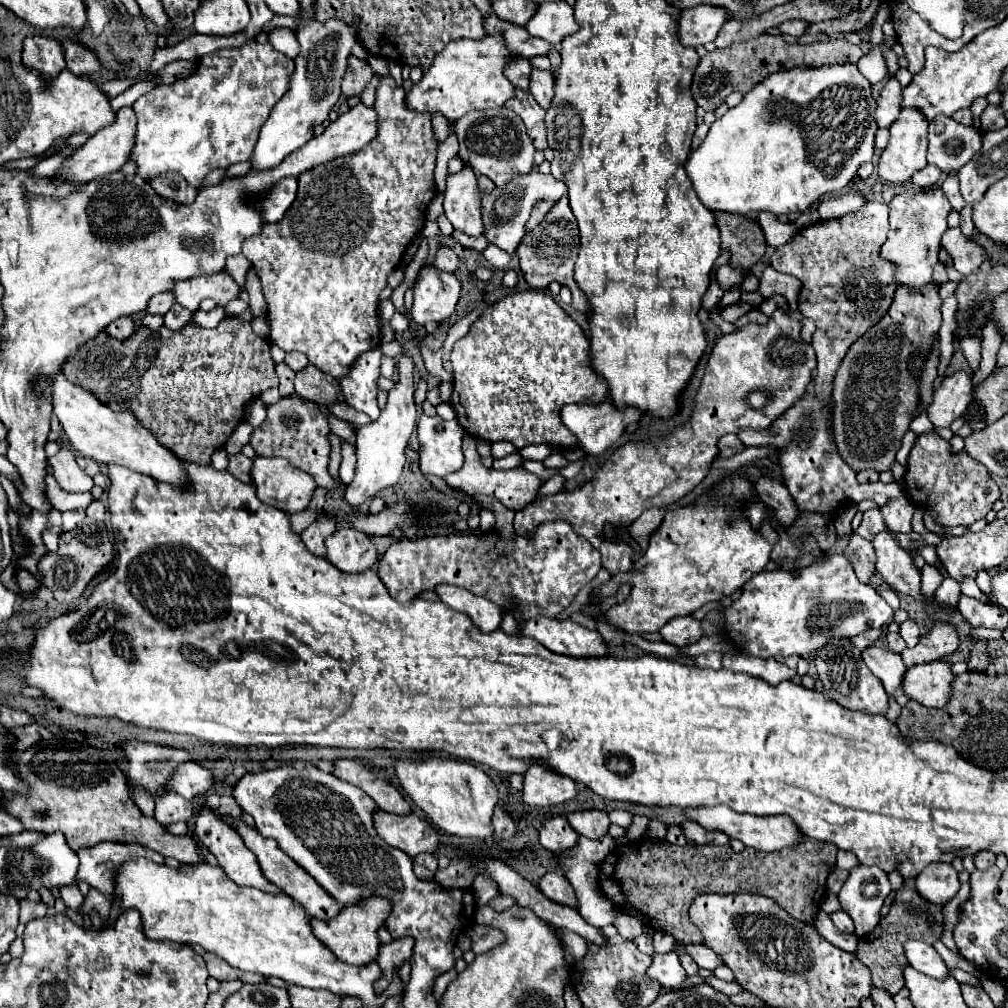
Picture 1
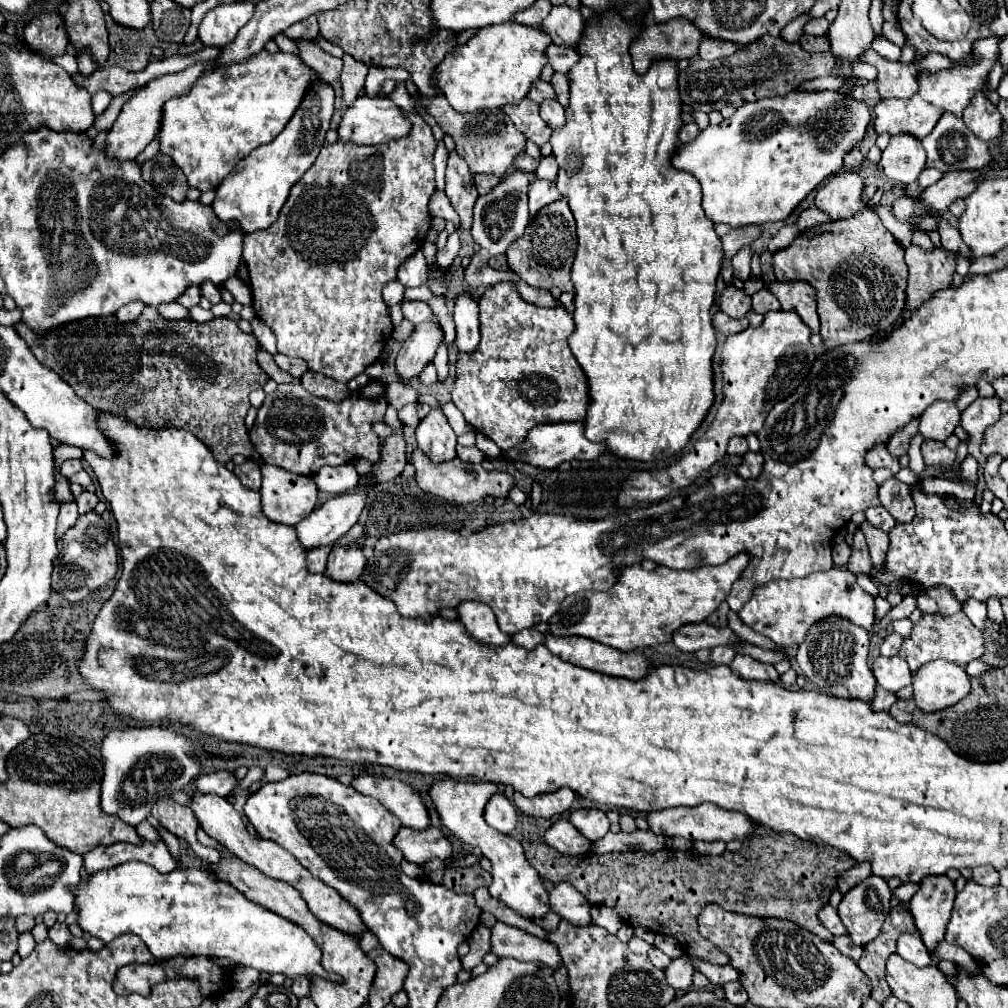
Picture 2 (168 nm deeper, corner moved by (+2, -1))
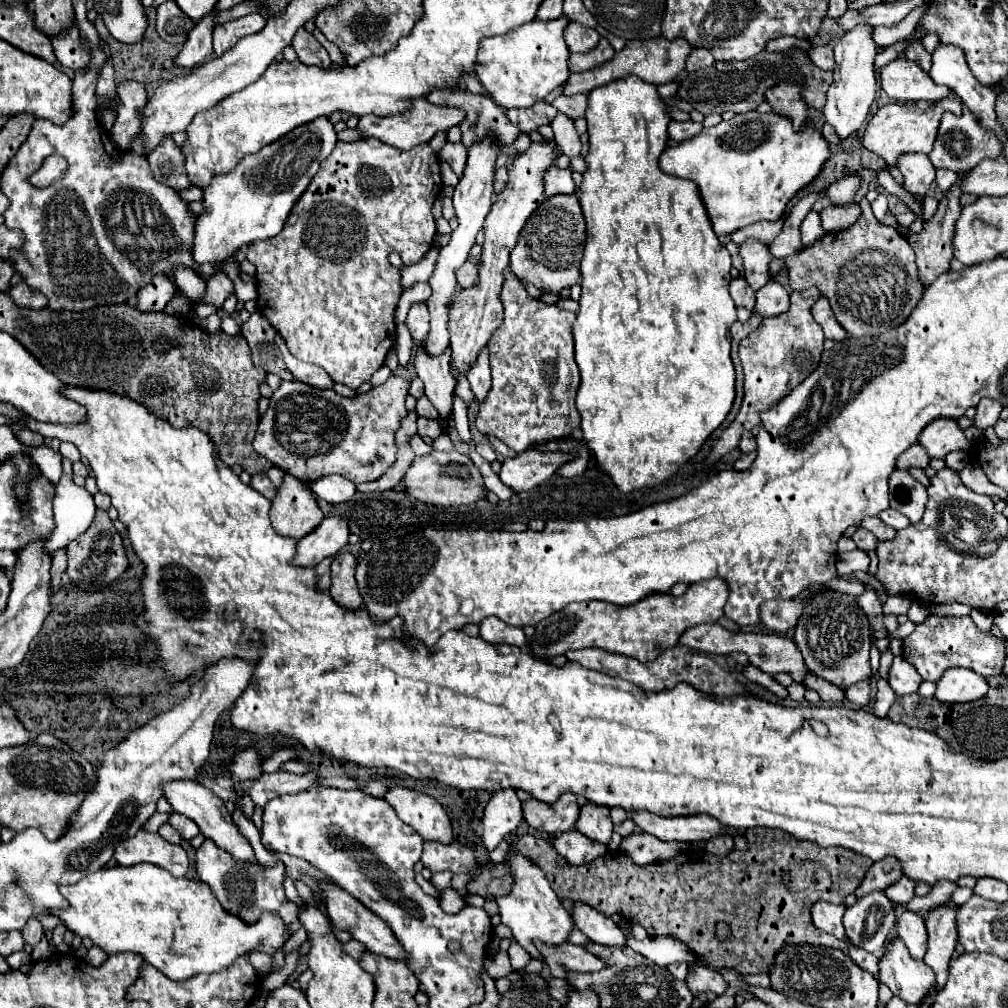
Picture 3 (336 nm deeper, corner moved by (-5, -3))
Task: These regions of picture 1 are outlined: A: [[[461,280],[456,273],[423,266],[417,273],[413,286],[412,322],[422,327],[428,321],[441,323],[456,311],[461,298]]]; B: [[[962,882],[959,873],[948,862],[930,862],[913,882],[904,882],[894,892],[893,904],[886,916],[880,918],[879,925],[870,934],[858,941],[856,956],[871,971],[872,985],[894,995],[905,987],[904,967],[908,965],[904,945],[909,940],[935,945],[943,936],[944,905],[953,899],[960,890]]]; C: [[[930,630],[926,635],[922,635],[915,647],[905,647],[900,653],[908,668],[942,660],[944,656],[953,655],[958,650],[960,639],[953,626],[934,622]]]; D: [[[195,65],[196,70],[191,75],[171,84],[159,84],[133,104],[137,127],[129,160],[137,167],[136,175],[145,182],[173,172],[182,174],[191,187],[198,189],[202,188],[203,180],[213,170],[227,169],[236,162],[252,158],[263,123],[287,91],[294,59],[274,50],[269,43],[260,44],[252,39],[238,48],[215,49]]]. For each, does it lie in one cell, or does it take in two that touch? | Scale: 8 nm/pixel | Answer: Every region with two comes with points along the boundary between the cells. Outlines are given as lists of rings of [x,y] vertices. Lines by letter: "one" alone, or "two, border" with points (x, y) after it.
A: one
B: two, border (913, 882), (916, 891), (924, 899), (943, 905)
C: one
D: one

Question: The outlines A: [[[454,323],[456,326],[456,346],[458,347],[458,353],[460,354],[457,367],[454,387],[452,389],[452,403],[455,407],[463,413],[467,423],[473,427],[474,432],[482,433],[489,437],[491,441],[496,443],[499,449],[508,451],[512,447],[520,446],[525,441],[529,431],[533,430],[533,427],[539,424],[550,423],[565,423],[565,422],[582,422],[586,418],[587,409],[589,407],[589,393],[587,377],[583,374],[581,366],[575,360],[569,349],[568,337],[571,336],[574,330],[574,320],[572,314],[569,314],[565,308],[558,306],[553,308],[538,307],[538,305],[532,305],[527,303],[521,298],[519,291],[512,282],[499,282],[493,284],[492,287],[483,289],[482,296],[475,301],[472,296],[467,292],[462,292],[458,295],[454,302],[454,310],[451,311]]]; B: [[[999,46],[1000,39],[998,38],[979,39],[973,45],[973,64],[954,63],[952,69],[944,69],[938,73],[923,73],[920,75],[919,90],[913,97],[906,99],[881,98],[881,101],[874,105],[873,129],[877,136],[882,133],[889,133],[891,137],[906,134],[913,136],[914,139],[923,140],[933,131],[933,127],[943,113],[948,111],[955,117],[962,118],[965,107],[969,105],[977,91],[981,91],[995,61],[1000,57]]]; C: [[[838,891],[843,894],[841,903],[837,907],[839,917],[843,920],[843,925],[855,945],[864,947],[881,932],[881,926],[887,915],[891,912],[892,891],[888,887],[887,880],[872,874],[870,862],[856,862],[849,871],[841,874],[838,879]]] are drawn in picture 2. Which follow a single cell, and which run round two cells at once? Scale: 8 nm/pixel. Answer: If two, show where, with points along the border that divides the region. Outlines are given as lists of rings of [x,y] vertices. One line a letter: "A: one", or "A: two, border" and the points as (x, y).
A: two, border (478, 302), (480, 339), (477, 348), (470, 354), (460, 354)
B: one
C: two, border (871, 874), (857, 883), (843, 894)

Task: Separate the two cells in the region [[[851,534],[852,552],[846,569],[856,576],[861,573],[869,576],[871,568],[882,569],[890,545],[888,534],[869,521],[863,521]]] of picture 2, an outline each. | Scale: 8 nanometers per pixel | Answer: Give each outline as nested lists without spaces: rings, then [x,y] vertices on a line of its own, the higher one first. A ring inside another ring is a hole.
[[[863,521],[858,528],[865,534],[873,568],[882,569],[882,565],[885,563],[886,551],[888,551],[890,545],[888,534],[871,525],[869,521]]]
[[[859,528],[855,529],[851,534],[853,541],[852,552],[846,569],[856,576],[861,573],[869,576],[873,565],[865,534]]]

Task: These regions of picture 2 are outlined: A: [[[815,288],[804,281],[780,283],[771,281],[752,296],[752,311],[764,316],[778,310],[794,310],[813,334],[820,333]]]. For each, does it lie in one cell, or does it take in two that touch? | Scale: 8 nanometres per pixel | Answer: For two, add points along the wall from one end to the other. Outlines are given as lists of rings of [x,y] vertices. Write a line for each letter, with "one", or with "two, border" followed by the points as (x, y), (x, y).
A: two, border (767, 285), (775, 297), (782, 309)

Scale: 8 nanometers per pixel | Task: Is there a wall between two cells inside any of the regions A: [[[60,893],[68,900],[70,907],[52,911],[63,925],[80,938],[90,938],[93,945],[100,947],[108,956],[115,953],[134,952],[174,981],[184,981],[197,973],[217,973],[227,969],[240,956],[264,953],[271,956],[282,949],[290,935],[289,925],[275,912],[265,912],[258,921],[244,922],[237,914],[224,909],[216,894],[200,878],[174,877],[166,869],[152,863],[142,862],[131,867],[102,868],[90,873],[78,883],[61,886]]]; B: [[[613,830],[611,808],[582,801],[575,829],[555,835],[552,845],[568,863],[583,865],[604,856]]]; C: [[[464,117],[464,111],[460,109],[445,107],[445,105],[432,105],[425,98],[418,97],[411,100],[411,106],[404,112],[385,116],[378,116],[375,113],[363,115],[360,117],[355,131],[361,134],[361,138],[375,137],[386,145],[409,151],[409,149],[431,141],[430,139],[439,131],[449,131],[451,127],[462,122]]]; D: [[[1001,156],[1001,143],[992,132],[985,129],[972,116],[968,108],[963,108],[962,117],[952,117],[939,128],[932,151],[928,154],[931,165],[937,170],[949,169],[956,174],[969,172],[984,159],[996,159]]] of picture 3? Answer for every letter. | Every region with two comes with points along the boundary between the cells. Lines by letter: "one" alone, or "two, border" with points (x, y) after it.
A: one
B: two, border (575, 827), (593, 840), (606, 844)
C: one
D: one

